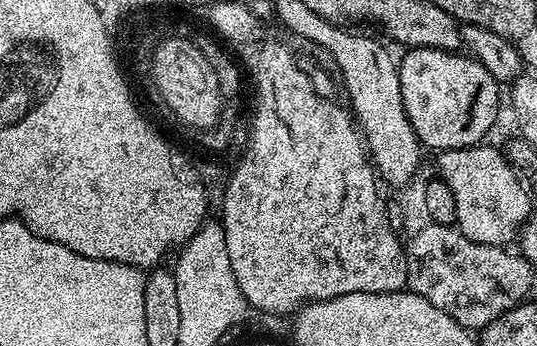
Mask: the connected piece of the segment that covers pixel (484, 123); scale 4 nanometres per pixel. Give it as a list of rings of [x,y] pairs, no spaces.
[[[407,48],[406,53],[397,62],[398,74],[400,75],[400,91],[404,99],[404,111],[408,115],[408,119],[412,123],[412,127],[416,131],[419,142],[427,150],[434,149],[433,151],[441,151],[443,149],[459,149],[460,147],[468,147],[469,145],[477,145],[487,140],[486,132],[494,125],[494,120],[498,117],[498,89],[500,83],[492,75],[488,75],[488,71],[483,67],[477,59],[463,55],[461,52],[449,53],[443,49],[412,49]]]

